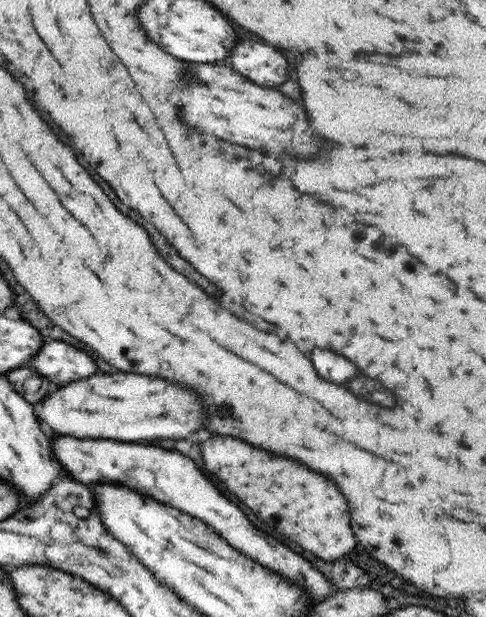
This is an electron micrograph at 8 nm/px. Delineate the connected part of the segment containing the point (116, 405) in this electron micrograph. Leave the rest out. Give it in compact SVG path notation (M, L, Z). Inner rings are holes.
M101 373L83 377L61 386L54 385L51 392L39 401L34 415L38 421L47 424L52 435L69 435L75 439L108 439L115 441L139 441L139 439L183 439L187 433L195 433L201 423L199 399L173 383L131 375L131 373Z

